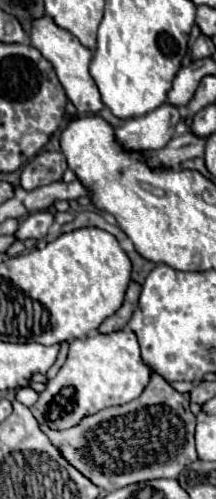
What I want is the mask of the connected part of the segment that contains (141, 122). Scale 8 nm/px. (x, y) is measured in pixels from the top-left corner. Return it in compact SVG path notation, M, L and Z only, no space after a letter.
M163 103L143 117L135 117L117 127L117 139L129 149L157 151L169 143L177 123L181 121L179 107Z

